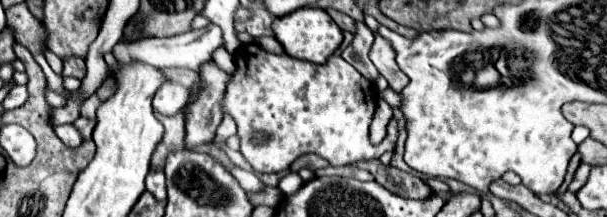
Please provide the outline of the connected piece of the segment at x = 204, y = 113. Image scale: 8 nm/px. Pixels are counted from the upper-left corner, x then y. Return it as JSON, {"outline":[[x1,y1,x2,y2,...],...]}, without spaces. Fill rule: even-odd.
{"outline":[[213,60,201,66,199,76,203,80,203,92,199,92,199,96,195,96,195,100,191,100,185,108,185,142,189,150,195,150,195,146,215,138,215,130,223,120,223,92,227,88,227,80,231,78,231,74,219,68]]}

